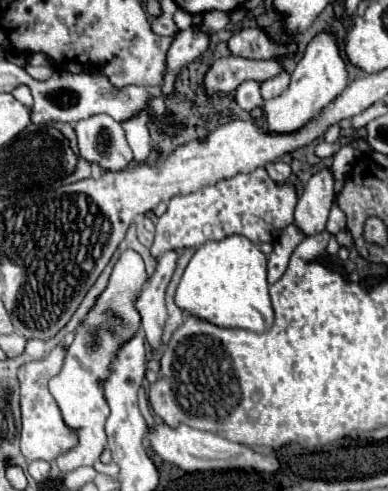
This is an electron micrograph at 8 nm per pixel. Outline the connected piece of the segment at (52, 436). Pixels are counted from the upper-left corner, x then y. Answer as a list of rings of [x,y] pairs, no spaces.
[[[58,345],[54,351],[40,361],[32,361],[20,367],[18,381],[20,381],[20,415],[22,415],[22,431],[20,431],[20,451],[28,461],[42,459],[52,461],[60,453],[66,453],[70,447],[76,445],[76,435],[70,431],[60,415],[56,401],[48,391],[48,379],[58,375],[64,361],[64,347]]]

